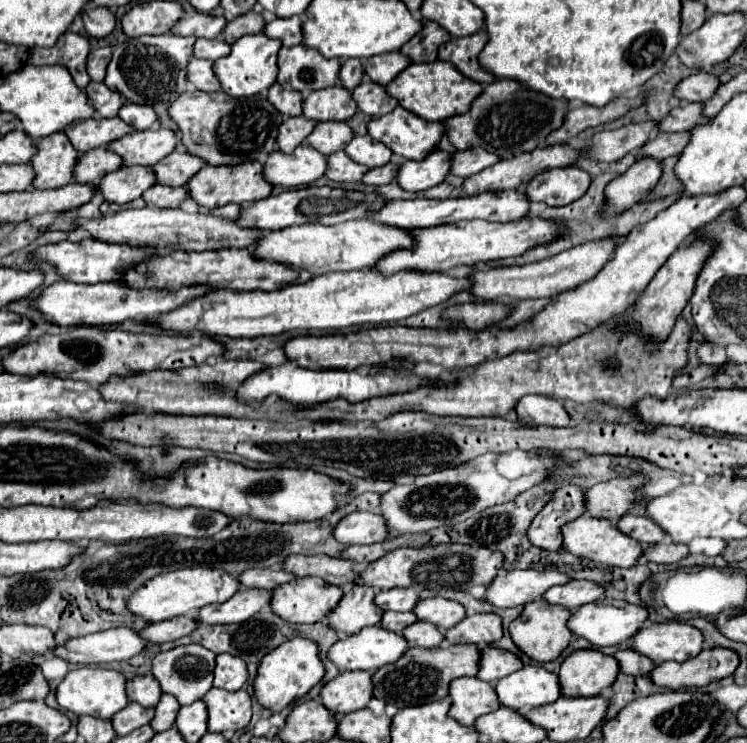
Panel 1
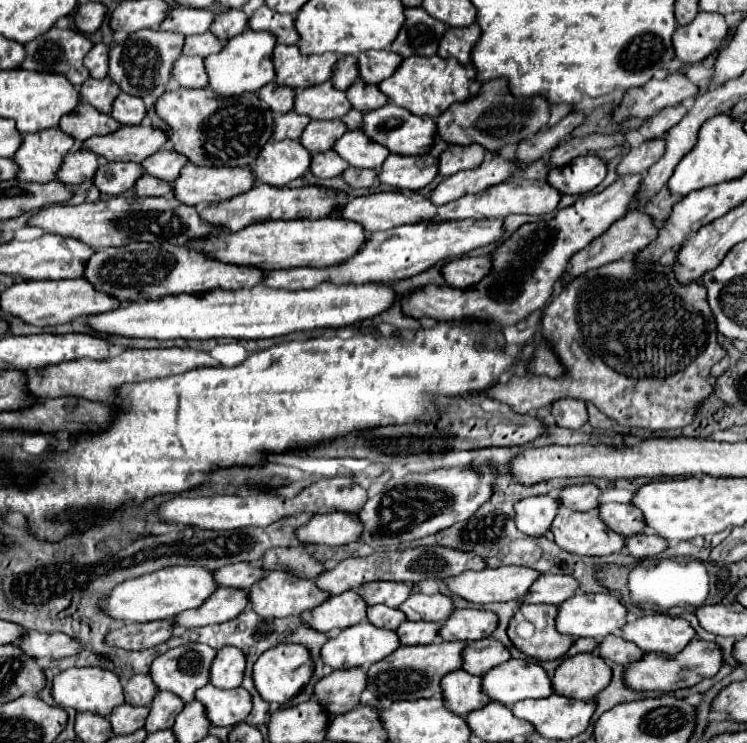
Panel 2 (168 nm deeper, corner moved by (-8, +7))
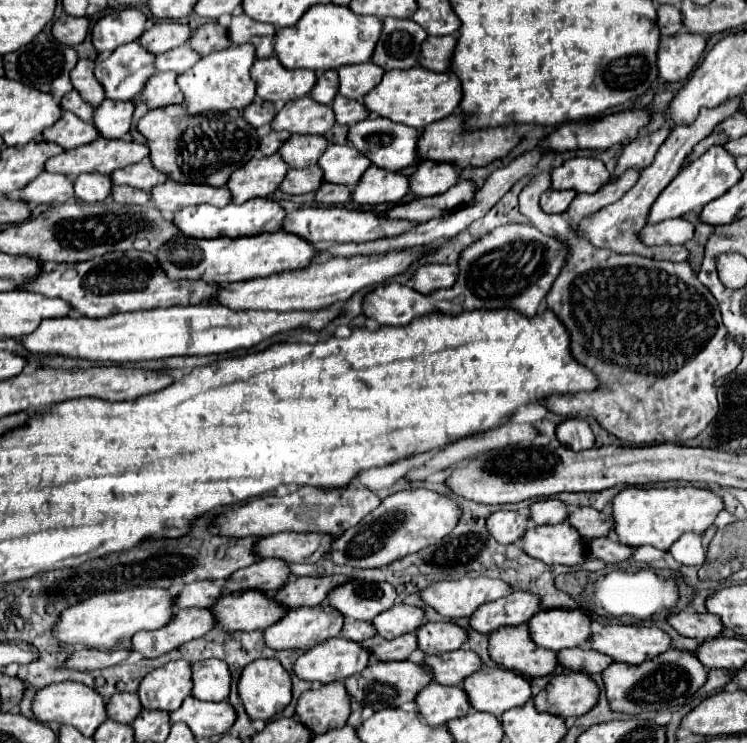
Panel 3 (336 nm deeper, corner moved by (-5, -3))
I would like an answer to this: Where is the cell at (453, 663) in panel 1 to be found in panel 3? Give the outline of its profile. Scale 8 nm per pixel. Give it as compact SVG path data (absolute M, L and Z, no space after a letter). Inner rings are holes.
M373 661L365 671L345 679L345 687L351 693L351 697L355 701L359 701L363 707L371 707L373 711L381 711L383 707L401 707L405 703L415 701L415 695L431 681L433 681L431 671L423 671L423 667L419 667L419 663L413 663L413 661L379 663L379 661Z

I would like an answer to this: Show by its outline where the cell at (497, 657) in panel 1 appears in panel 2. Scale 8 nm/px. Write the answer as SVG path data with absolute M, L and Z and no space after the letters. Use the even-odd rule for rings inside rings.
M494 637L466 643L466 647L462 649L462 669L478 677L482 677L482 673L492 669L494 665L508 659L510 659L508 649Z

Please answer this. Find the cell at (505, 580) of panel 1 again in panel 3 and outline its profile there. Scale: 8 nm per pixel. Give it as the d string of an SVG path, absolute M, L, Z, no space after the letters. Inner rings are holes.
M463 577L457 581L431 583L419 595L443 617L459 619L459 617L471 617L481 605L507 597L511 595L511 591L513 587L509 583L503 583L503 579Z

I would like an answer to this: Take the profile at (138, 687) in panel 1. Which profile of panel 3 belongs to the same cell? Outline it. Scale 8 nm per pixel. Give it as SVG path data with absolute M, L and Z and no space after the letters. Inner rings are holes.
M115 693L107 701L109 719L127 723L127 725L131 725L135 721L135 717L141 713L141 709L143 709L143 705L139 703L139 695L135 695L135 693Z

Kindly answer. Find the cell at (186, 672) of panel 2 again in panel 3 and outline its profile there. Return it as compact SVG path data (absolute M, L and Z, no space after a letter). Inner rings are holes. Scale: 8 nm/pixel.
M185 659L147 673L139 685L139 699L145 709L175 711L191 695L191 665Z

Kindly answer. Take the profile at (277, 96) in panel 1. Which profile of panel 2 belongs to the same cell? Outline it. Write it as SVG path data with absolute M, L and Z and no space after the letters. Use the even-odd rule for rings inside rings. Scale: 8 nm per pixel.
M268 83L258 91L258 97L268 105L270 111L288 113L292 111L294 105L294 93L296 93L294 89L282 89L282 87L274 87L274 83Z

